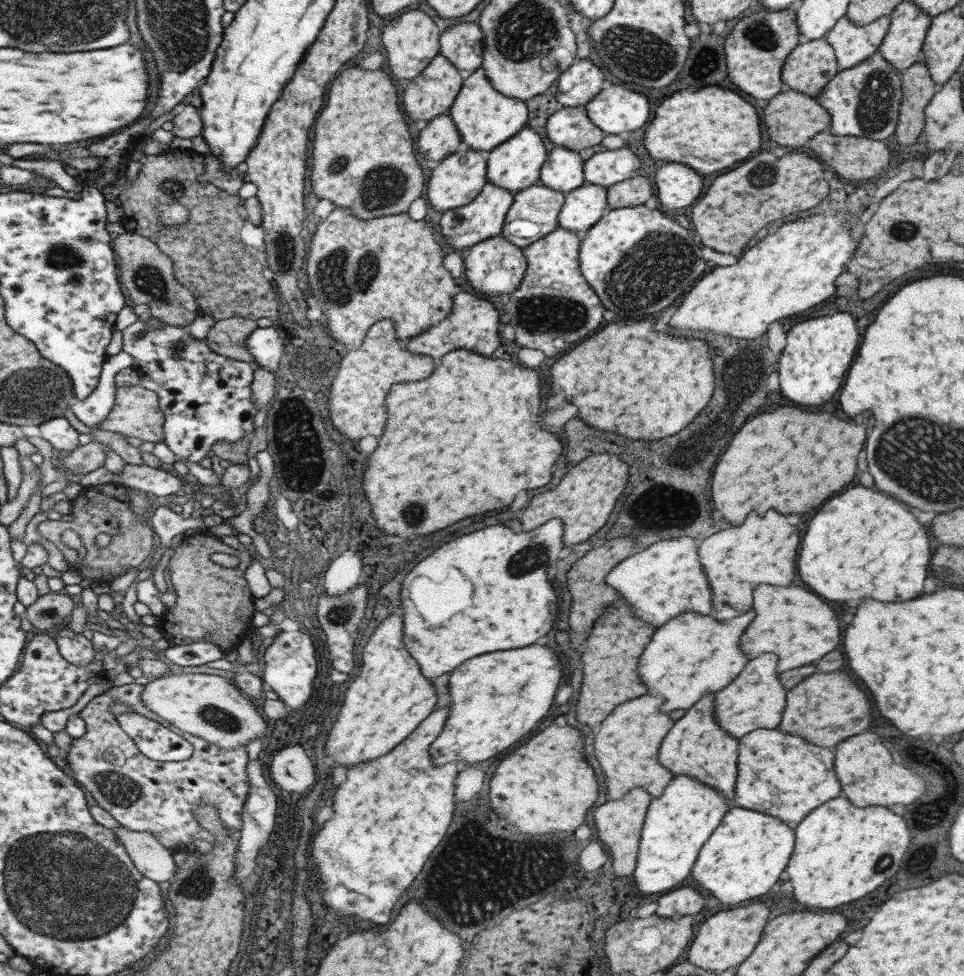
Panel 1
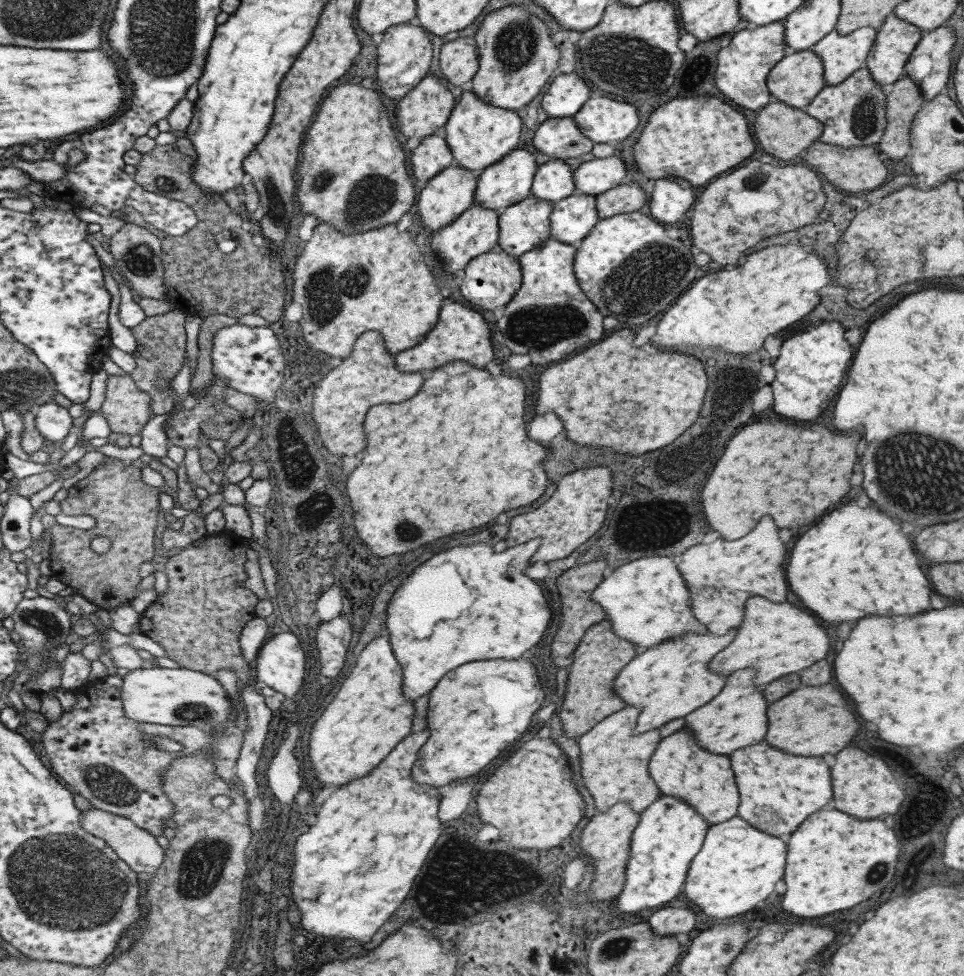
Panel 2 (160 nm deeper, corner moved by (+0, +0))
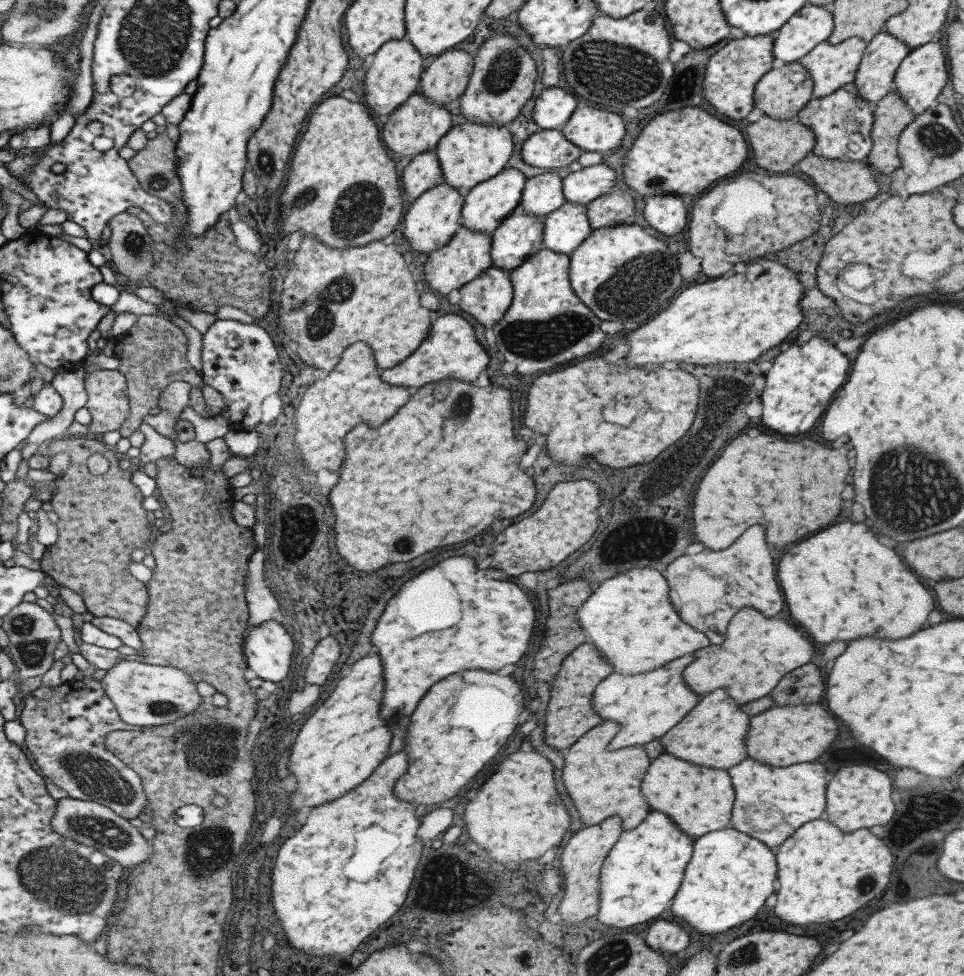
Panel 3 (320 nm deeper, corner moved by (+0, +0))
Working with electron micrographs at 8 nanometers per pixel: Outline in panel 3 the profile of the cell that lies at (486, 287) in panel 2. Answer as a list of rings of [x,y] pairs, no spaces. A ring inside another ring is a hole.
[[[490,265],[473,280],[463,284],[458,289],[460,299],[457,306],[459,306],[459,310],[469,314],[473,320],[476,320],[484,328],[491,328],[504,315],[510,305],[513,289],[511,289],[511,282],[508,277],[509,272],[503,272]]]

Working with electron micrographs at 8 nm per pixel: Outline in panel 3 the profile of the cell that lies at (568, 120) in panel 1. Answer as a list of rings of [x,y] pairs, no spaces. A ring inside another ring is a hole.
[[[555,128],[529,135],[523,141],[520,155],[521,160],[533,168],[554,170],[568,166],[582,152]]]

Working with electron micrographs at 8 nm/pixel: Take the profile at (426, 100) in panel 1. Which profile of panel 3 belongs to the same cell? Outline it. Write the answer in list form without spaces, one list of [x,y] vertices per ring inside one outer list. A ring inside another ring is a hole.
[[[415,90],[411,96],[387,116],[381,127],[381,142],[399,158],[409,159],[426,150],[434,150],[439,139],[452,127],[450,116],[443,105],[431,104]]]

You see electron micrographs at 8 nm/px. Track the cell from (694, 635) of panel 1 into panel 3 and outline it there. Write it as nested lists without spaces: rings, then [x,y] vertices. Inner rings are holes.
[[[683,655],[683,658],[675,658],[673,662],[667,662],[661,668],[655,668],[647,674],[637,676],[619,676],[611,674],[606,676],[591,693],[591,705],[597,716],[605,721],[613,721],[618,724],[618,731],[611,742],[606,745],[606,750],[617,750],[626,746],[645,745],[657,736],[666,734],[670,728],[678,724],[690,712],[691,706],[695,706],[701,694],[692,692],[682,679],[682,670],[690,663],[694,656]]]

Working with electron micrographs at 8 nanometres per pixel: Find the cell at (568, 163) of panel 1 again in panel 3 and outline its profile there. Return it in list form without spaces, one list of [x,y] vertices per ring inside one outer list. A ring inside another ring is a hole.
[[[552,170],[526,179],[522,188],[519,207],[525,214],[544,218],[565,202],[562,179]]]

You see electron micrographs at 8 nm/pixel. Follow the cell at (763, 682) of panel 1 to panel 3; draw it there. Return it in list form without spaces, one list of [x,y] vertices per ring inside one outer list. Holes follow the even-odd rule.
[[[718,688],[702,695],[689,714],[659,738],[659,745],[662,752],[691,764],[727,770],[746,758],[744,744],[749,720],[741,705],[728,696],[726,688]]]

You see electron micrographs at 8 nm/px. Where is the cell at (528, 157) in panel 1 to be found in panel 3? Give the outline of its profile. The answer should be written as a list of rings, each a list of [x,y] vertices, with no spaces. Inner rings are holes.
[[[516,168],[501,169],[495,176],[478,182],[464,194],[464,201],[460,210],[460,225],[469,231],[481,231],[491,236],[493,231],[503,223],[503,219],[514,209],[519,207],[523,185],[526,178]]]

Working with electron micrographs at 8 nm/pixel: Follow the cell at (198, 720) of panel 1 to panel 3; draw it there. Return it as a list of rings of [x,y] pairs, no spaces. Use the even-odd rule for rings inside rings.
[[[127,659],[105,669],[100,688],[111,699],[119,720],[138,727],[152,727],[182,719],[204,703],[204,698],[195,691],[195,682],[182,670]]]

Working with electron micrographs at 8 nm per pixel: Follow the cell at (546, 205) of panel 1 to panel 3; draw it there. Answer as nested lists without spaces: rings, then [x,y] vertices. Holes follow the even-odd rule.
[[[514,209],[493,231],[489,250],[492,266],[510,272],[543,248],[543,222],[539,216]]]

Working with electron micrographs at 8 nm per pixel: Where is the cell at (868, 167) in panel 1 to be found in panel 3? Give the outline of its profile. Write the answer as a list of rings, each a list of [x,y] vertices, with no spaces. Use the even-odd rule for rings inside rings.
[[[809,151],[797,164],[795,168],[805,174],[814,186],[817,186],[817,191],[823,192],[829,199],[837,204],[855,205],[874,198],[875,193],[879,188],[877,182],[873,178],[871,167],[865,160],[828,160],[822,156],[815,156],[812,151]]]

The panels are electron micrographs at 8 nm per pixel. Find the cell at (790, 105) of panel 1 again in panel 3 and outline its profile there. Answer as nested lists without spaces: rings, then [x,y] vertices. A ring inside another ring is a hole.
[[[764,114],[755,122],[749,123],[743,132],[747,144],[754,150],[755,164],[770,170],[771,173],[787,172],[811,151],[814,145],[812,130],[795,118],[775,120]]]

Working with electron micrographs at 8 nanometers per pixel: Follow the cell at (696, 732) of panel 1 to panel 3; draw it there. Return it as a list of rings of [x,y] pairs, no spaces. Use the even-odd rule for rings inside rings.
[[[661,752],[649,763],[639,790],[650,811],[666,814],[693,840],[729,826],[734,792],[726,770],[697,766]]]

